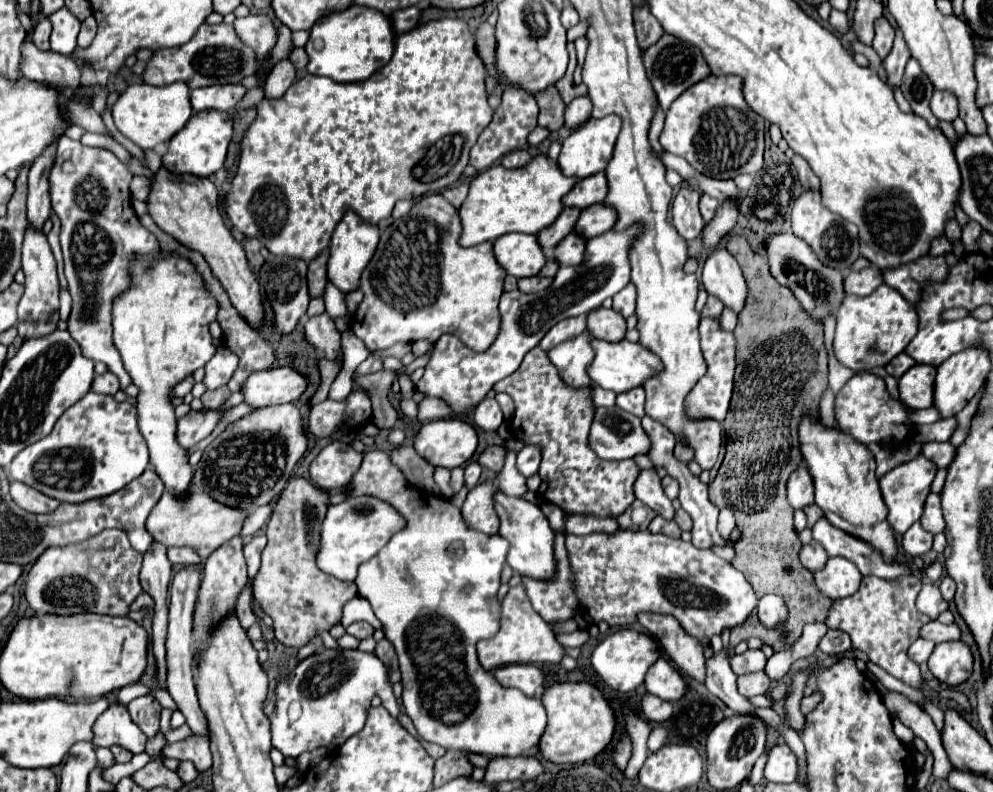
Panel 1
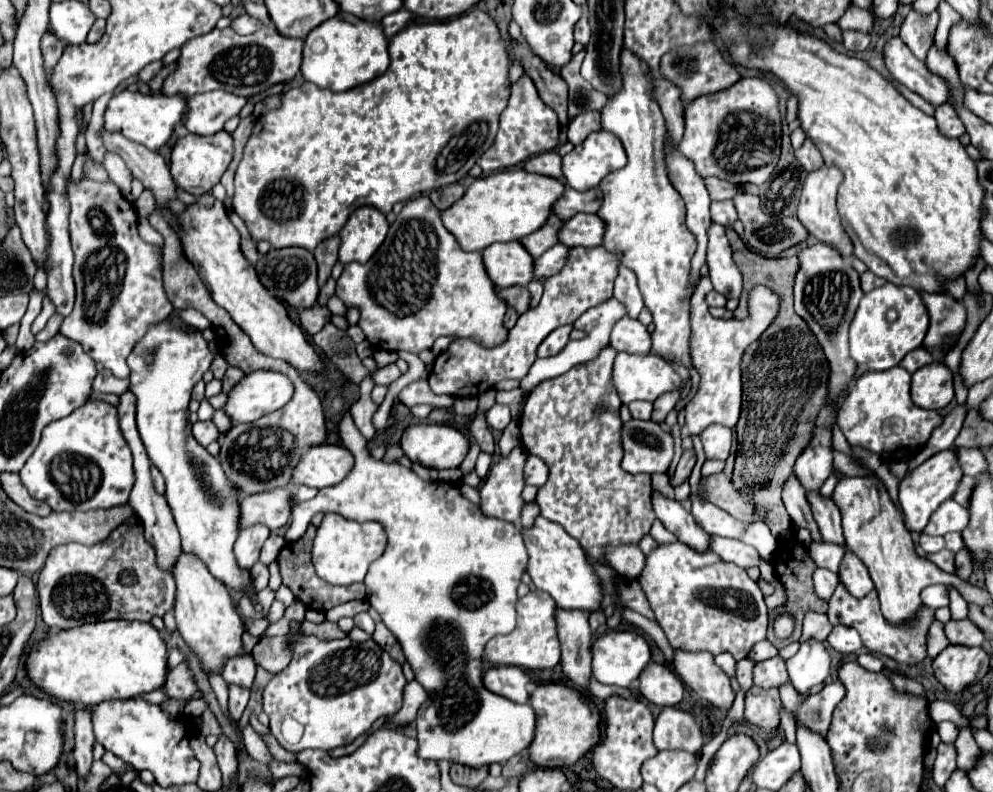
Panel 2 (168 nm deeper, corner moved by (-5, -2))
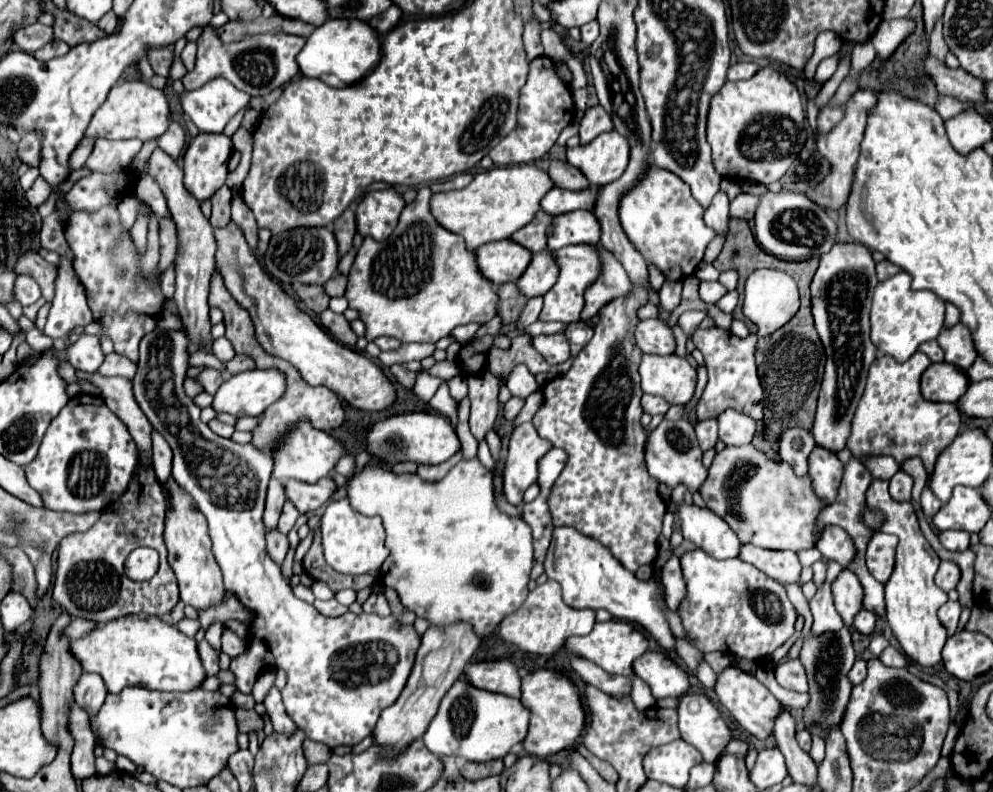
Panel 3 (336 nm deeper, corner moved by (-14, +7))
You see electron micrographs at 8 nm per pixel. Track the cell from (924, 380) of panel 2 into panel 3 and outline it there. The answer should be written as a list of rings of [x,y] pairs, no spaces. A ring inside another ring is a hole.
[[[946,361],[932,363],[922,373],[922,397],[928,401],[958,401],[968,389],[968,377],[956,365]]]

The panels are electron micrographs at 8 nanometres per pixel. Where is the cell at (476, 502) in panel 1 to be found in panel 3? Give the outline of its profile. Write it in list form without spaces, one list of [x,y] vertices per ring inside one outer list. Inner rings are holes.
[[[532,423],[514,429],[504,461],[504,497],[514,505],[522,507],[524,491],[538,479],[538,459],[546,455],[552,445],[538,437]]]

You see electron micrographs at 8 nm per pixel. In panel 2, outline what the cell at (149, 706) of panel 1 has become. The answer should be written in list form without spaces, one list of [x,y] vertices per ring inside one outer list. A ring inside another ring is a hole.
[[[183,660],[179,666],[175,666],[167,678],[167,684],[163,688],[171,698],[179,700],[179,698],[189,698],[195,694],[197,690],[197,682],[193,678],[193,672],[187,664],[187,660]]]

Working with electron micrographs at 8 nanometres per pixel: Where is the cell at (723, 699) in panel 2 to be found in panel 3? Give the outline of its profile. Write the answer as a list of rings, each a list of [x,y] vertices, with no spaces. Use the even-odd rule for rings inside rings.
[[[726,667],[716,675],[716,685],[714,691],[720,699],[720,703],[732,713],[732,717],[754,737],[766,739],[770,735],[772,723],[774,723],[774,713],[778,713],[778,701],[776,697],[762,685],[758,683],[752,675],[740,671],[738,667]]]

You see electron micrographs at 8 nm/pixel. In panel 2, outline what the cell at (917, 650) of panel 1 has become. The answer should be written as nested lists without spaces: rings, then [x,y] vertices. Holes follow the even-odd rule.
[[[933,620],[931,626],[929,626],[929,630],[927,630],[927,654],[929,654],[931,658],[935,658],[943,648],[949,646],[949,640],[947,640],[947,636],[945,636],[943,626],[945,626],[943,622]]]

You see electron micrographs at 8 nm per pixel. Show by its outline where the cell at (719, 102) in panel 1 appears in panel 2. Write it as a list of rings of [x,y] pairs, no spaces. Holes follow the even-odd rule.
[[[743,76],[727,90],[693,100],[685,108],[685,136],[679,150],[695,162],[703,178],[715,176],[739,186],[765,184],[781,154],[781,112],[771,84],[759,76]]]

